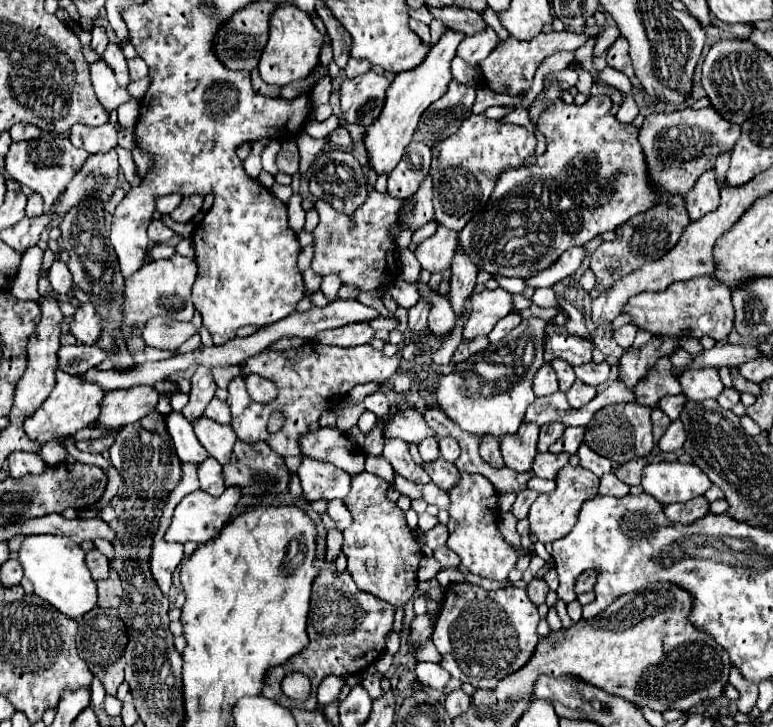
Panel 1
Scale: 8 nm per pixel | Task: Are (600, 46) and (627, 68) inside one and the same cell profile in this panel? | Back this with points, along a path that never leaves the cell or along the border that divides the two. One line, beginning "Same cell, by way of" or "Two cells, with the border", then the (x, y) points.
Two cells, with the border (606, 52), (609, 50), (609, 47), (611, 47), (611, 45), (613, 45), (613, 43), (615, 43), (615, 41), (621, 36)

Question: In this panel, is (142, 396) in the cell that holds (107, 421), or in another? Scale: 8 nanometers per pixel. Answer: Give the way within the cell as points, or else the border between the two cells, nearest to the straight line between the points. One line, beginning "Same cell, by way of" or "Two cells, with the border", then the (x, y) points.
Same cell, by way of (129, 414)

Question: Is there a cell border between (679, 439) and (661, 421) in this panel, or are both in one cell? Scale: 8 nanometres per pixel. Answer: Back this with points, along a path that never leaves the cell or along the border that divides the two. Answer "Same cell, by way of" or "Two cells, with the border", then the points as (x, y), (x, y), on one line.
Two cells, with the border (656, 442), (659, 442), (661, 440), (661, 437), (665, 434), (665, 431), (667, 431), (669, 425), (671, 425), (672, 422)

